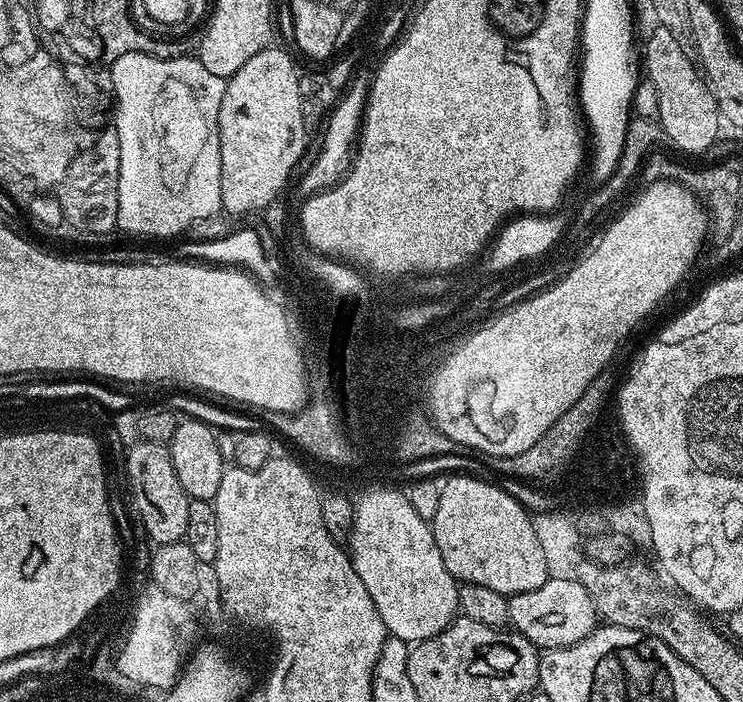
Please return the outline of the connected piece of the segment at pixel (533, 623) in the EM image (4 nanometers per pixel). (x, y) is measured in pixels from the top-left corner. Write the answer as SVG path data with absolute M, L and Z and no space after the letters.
M550 578L538 590L526 590L526 594L507 599L508 624L541 650L570 646L589 636L598 624L594 602L576 579Z

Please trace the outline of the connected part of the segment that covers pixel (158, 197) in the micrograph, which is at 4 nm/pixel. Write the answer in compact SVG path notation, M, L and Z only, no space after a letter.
M126 53L122 58L110 65L110 73L113 78L113 93L116 98L116 121L114 127L118 134L118 150L120 161L118 162L118 218L116 228L119 231L129 232L132 236L176 236L179 232L187 230L191 224L199 220L211 221L212 215L219 199L219 178L222 176L222 154L220 153L220 135L218 134L218 110L222 106L222 94L226 83L225 77L218 74L210 74L206 66L202 66L199 58L192 60L188 54L181 54L163 60L157 56L147 56L146 53Z

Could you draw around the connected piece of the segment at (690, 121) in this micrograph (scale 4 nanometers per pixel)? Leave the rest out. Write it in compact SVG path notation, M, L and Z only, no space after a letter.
M668 26L653 29L648 41L642 44L642 68L647 80L654 82L654 90L658 90L659 114L656 118L663 135L680 151L688 154L710 150L714 146L712 136L716 130L714 104L681 55L683 47L679 35Z

